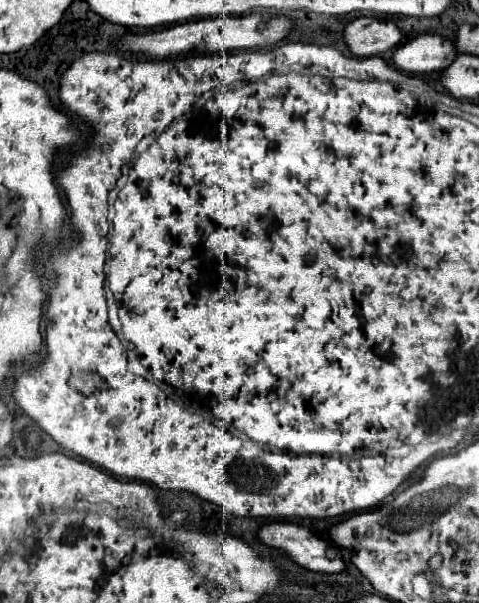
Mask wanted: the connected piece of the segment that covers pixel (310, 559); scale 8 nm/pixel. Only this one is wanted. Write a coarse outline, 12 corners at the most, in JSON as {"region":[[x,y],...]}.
{"region":[[294,522],[264,524],[258,538],[308,570],[334,574],[342,554]]}

